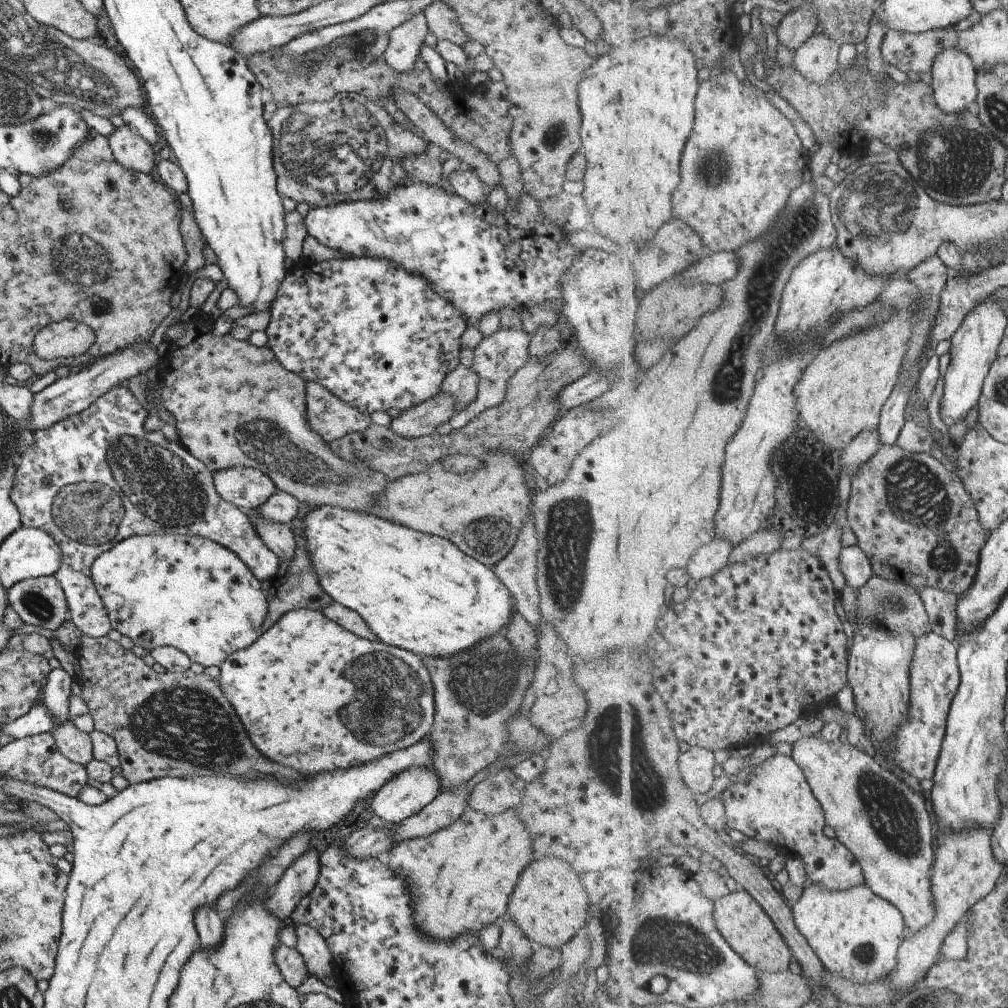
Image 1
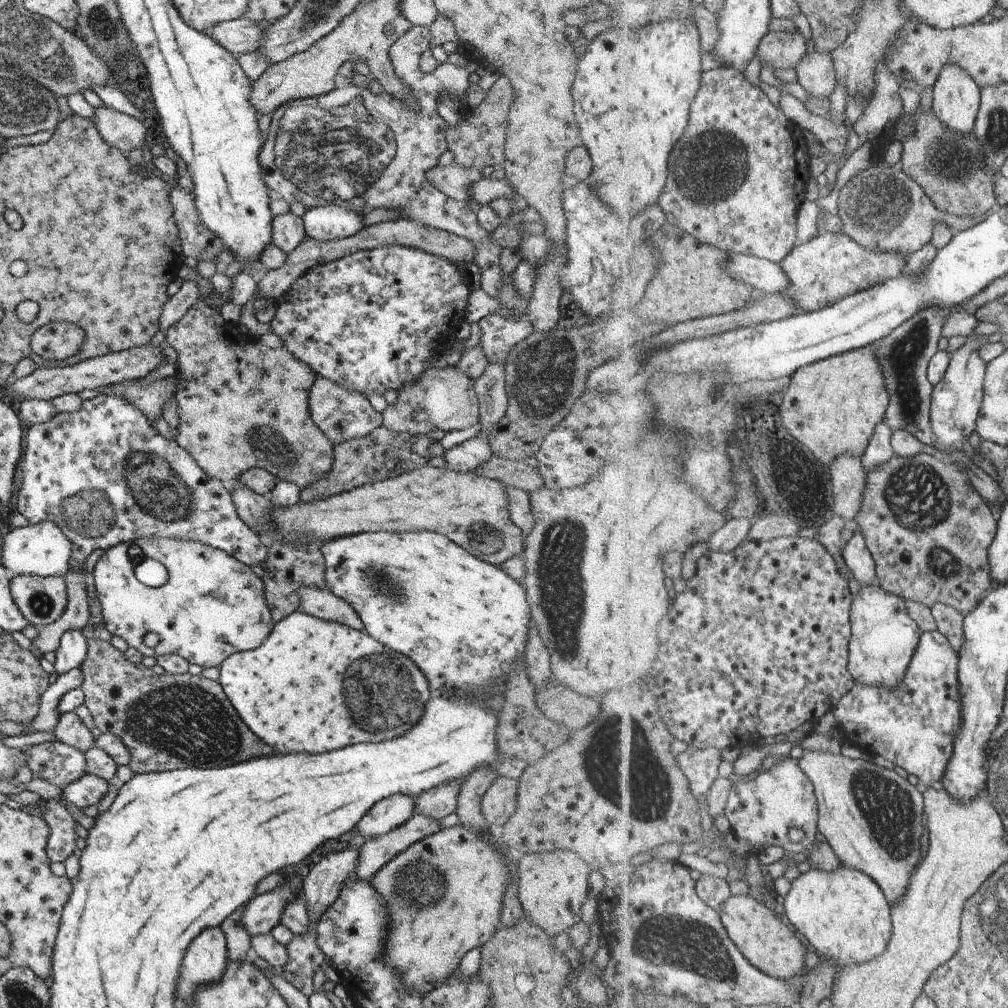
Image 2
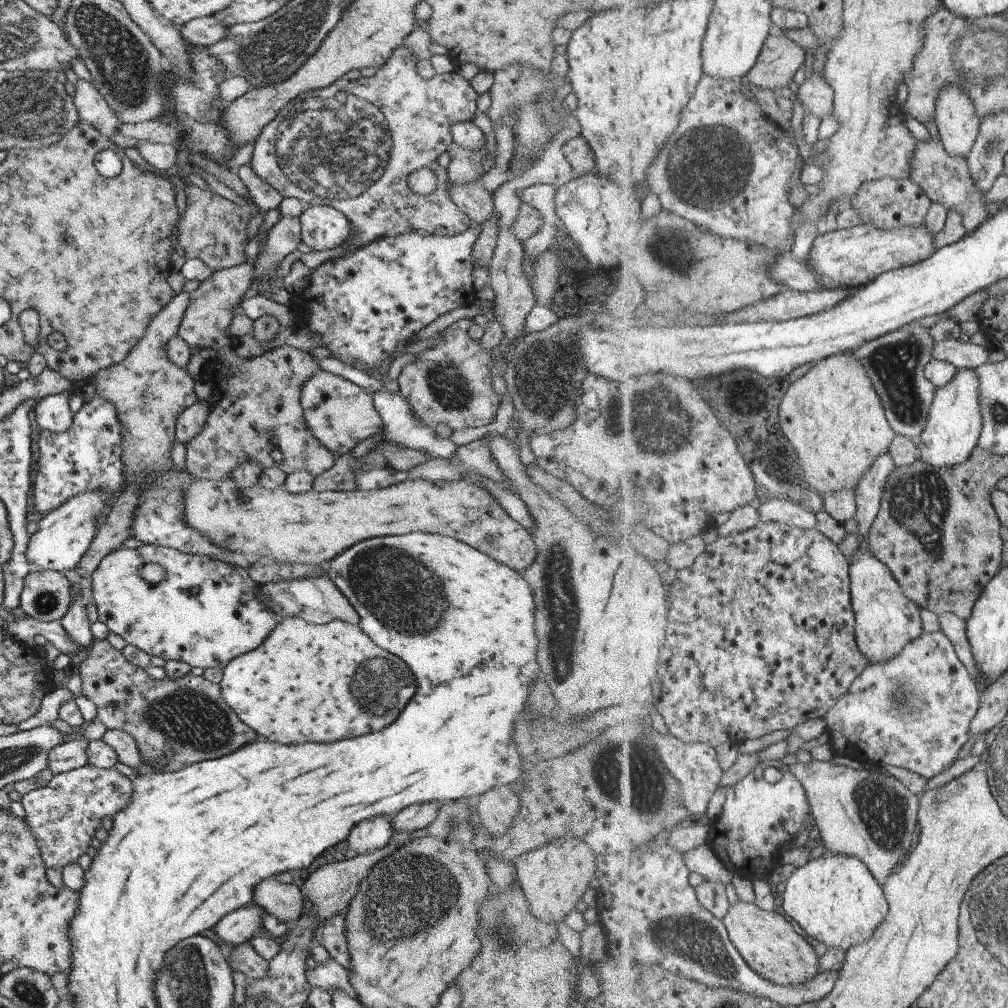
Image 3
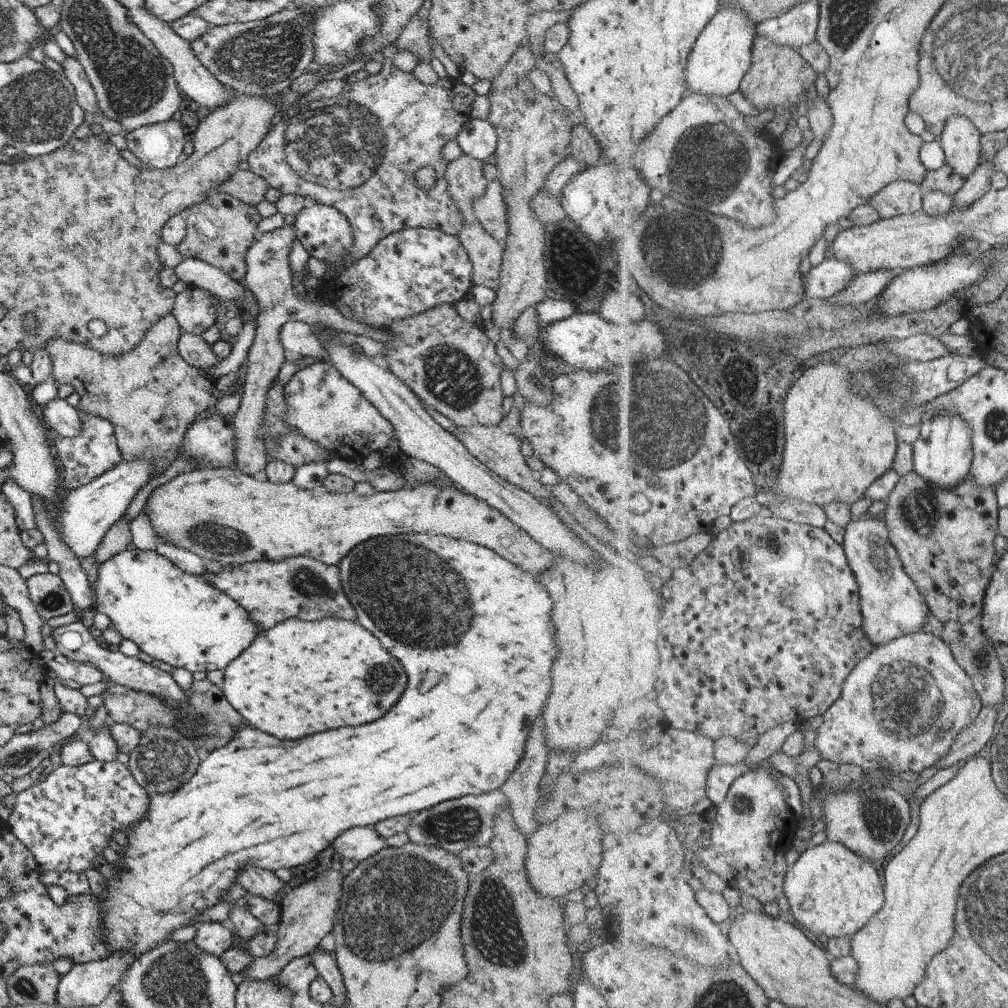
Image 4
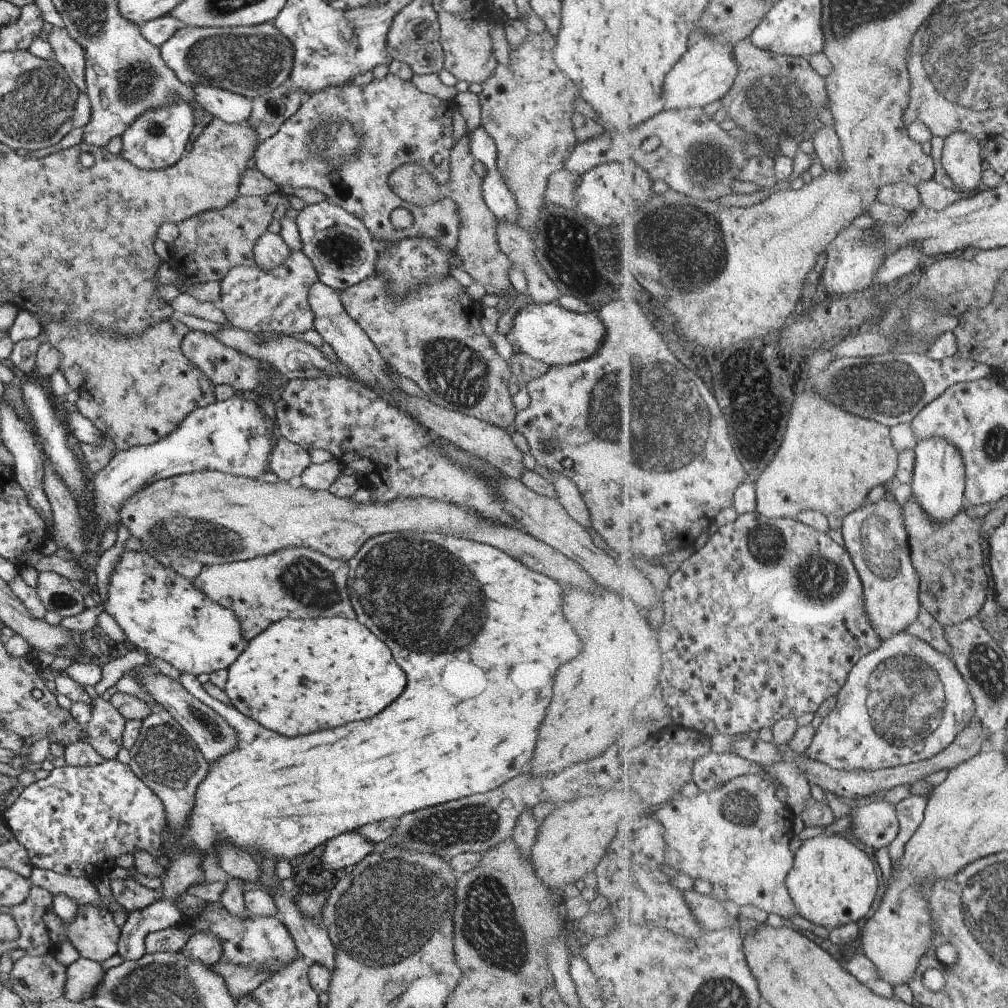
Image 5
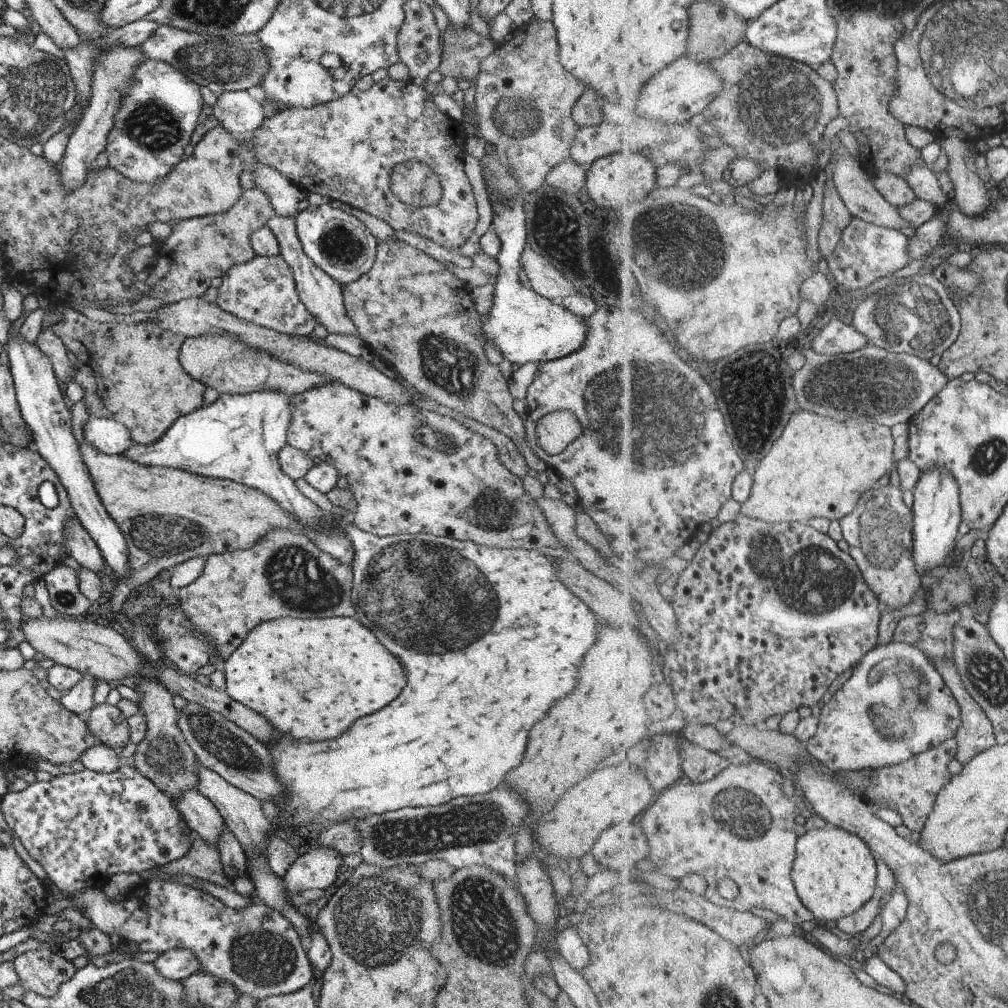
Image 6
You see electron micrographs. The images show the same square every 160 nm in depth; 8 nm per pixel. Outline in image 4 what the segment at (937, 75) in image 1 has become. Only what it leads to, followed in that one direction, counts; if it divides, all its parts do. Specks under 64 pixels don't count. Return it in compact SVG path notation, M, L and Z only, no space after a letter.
M965 116L949 118L943 130L940 142L946 154L946 163L965 178L980 167L981 138L979 128Z

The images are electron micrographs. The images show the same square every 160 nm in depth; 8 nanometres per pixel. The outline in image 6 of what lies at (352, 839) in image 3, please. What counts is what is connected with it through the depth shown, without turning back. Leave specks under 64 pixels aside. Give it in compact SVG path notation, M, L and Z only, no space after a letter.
M323 846L299 855L281 877L288 901L292 904L291 896L297 890L325 890L331 886L338 874L337 868L343 864L341 857L336 850Z

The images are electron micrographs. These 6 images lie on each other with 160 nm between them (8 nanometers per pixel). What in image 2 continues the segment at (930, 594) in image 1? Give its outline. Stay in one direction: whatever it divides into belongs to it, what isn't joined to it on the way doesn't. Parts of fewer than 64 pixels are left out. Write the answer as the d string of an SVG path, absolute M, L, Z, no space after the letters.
M942 603L935 604L932 609L938 631L947 636L953 648L960 653L965 644L964 618L966 616L963 617L963 614L953 606Z

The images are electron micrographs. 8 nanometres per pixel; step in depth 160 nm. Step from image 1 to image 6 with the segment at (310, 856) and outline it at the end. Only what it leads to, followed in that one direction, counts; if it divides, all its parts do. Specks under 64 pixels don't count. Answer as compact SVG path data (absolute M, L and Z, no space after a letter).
M169 949L159 954L154 967L171 980L182 981L197 972L199 963L197 957L187 949Z

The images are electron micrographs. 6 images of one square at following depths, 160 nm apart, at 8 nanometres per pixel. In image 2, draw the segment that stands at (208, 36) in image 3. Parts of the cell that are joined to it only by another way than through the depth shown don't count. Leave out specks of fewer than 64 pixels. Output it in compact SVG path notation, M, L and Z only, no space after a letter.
M240 18L215 24L207 35L226 52L237 57L257 51L263 26L263 22Z

